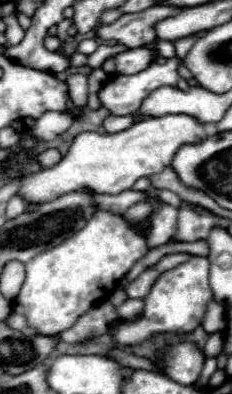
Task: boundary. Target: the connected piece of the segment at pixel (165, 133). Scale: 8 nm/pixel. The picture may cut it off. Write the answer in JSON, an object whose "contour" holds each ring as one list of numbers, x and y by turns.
{"contour":[[155,117,147,121,133,123,127,131,121,133,79,133,61,159,59,165,47,171,31,173,23,179,19,195,25,201,45,203,53,201,71,191,83,191,91,187,95,193,121,193,131,189,137,179,151,177,161,173,165,167,171,165,173,155,183,145,197,145,207,137,205,125,199,121,191,121,191,117]]}

